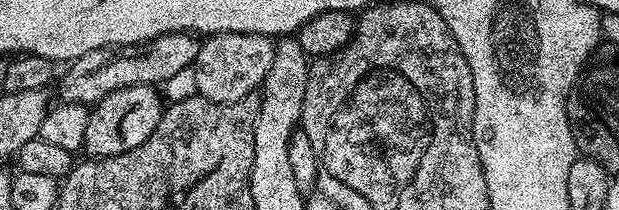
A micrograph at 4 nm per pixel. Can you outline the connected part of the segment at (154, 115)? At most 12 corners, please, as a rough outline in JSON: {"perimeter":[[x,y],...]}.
{"perimeter":[[153,85],[102,97],[88,112],[83,154],[138,149],[164,109]]}

